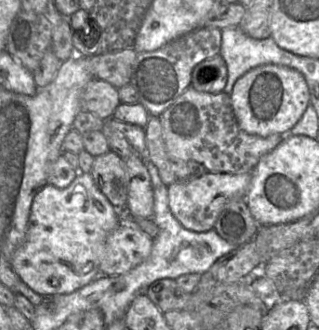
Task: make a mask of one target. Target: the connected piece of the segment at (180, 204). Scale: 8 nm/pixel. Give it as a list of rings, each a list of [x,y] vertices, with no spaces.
[[[207,172],[187,182],[177,182],[168,186],[169,205],[176,219],[188,230],[206,232],[214,225],[228,201],[235,197],[246,196],[251,182],[251,172],[230,174]]]

